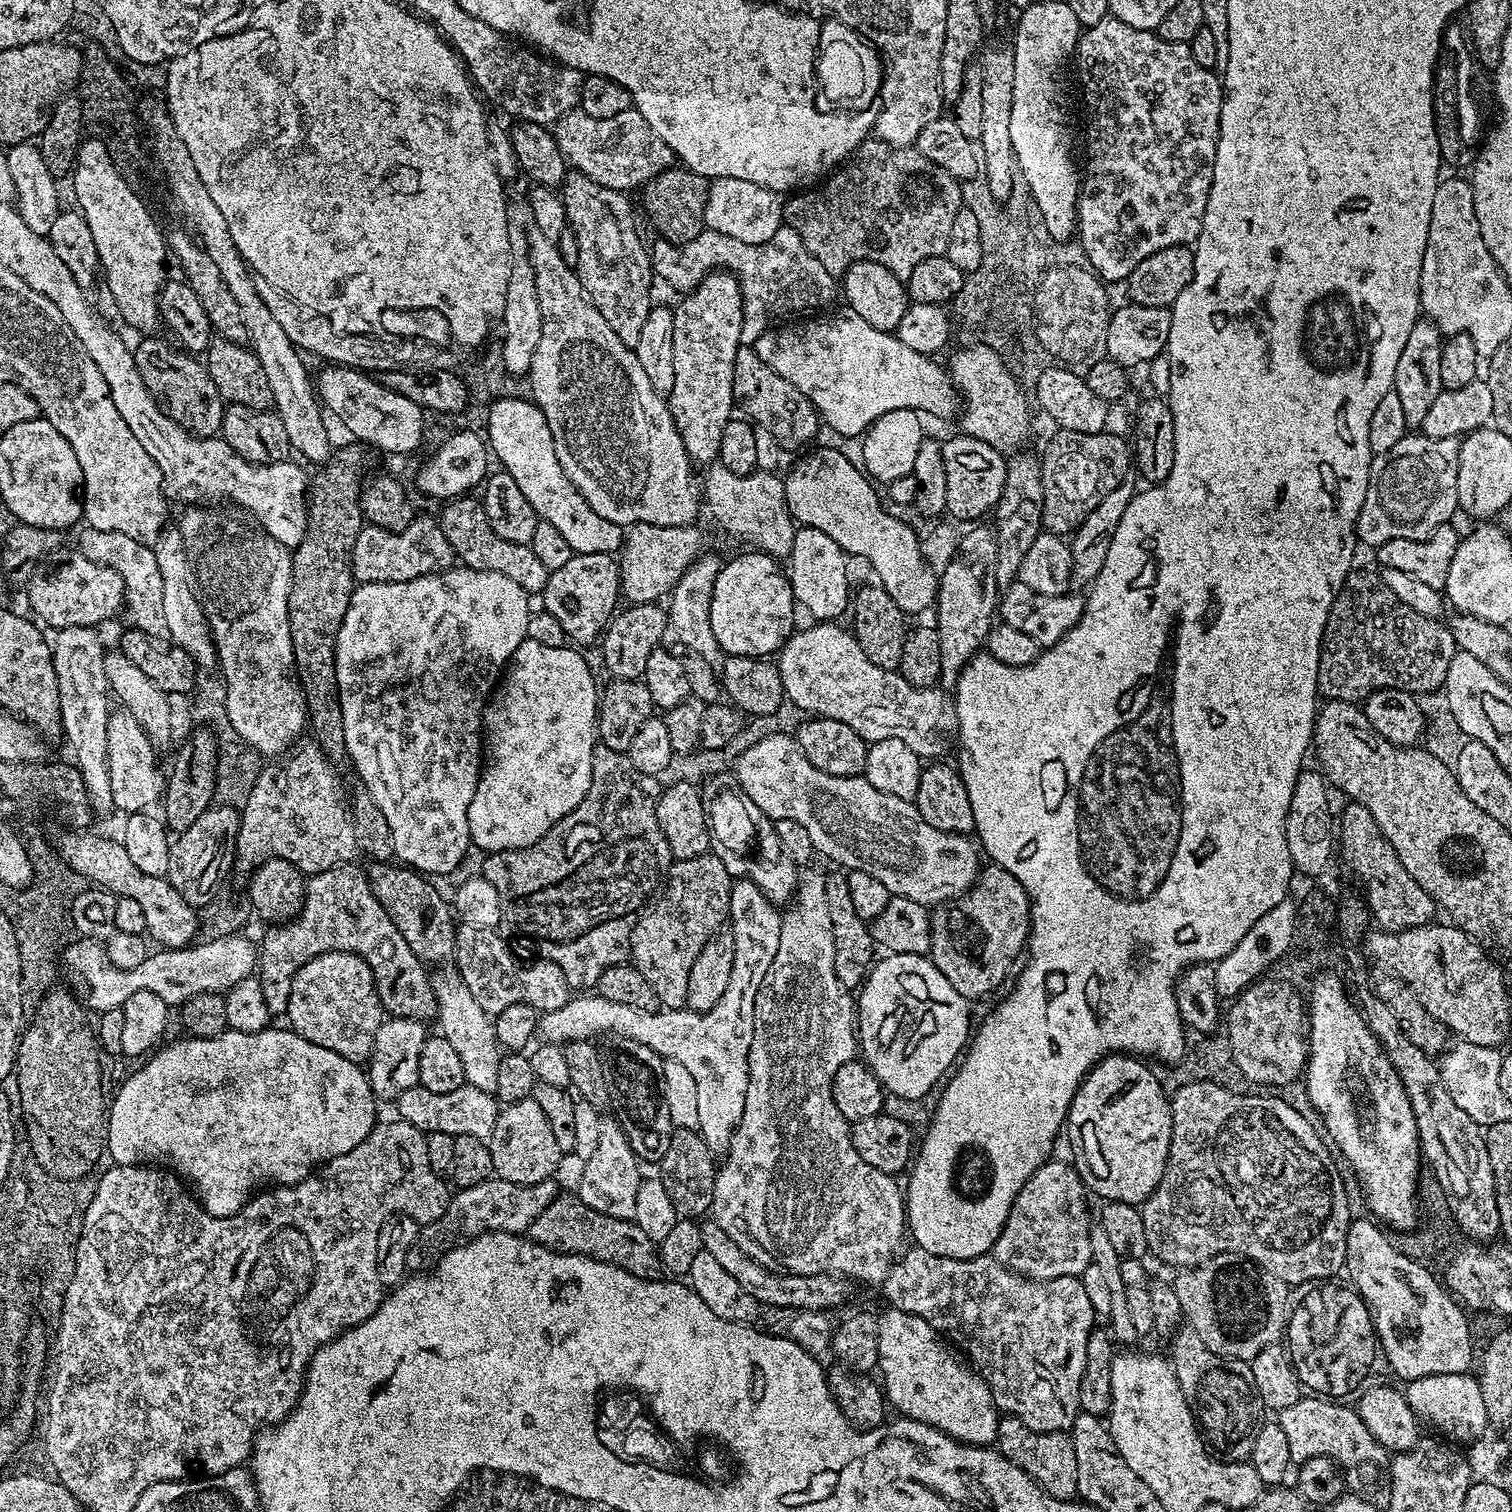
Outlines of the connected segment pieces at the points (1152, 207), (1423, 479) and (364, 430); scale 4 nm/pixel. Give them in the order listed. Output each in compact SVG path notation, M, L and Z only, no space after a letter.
M1108 15L1102 18L1102 22L1098 22L1094 26L1084 28L1080 33L1080 41L1076 43L1074 49L1074 68L1076 64L1076 76L1080 79L1080 88L1084 91L1084 104L1088 107L1088 161L1082 164L1082 183L1080 186L1080 203L1078 205L1078 241L1079 247L1082 249L1083 259L1086 261L1087 267L1092 270L1104 282L1110 280L1127 281L1129 274L1134 270L1134 266L1138 266L1138 262L1146 262L1146 258L1150 258L1150 254L1158 254L1167 248L1178 248L1181 246L1195 245L1197 238L1202 230L1202 218L1206 214L1206 202L1210 198L1210 182L1214 178L1214 154L1218 150L1218 134L1220 133L1220 115L1222 114L1222 102L1224 101L1224 85L1221 77L1217 75L1213 69L1198 66L1198 62L1194 62L1194 54L1190 54L1187 44L1179 44L1178 42L1166 42L1157 36L1155 31L1146 28L1135 28L1134 26L1126 26L1126 22L1122 22L1118 18Z
M1409 434L1402 438L1402 442L1397 442L1391 450L1386 450L1386 454L1382 454L1381 456L1373 456L1372 465L1370 466L1370 474L1368 475L1368 485L1366 486L1366 498L1362 502L1362 510L1358 514L1358 522L1356 523L1356 538L1357 541L1361 545L1369 544L1372 550L1380 548L1386 542L1394 542L1394 538L1410 538L1411 540L1425 540L1426 537L1432 533L1438 526L1442 526L1443 524L1449 523L1453 518L1452 515L1457 515L1458 509L1460 507L1460 503L1458 502L1458 454L1460 453L1460 440L1457 438L1438 438L1435 440L1434 438L1430 438L1429 436L1425 436L1423 434Z
M344 365L326 366L320 376L316 378L316 392L323 407L338 418L339 422L356 438L359 443L372 445L384 452L392 454L406 454L414 451L422 440L424 432L424 410L405 398L396 394L382 384L379 379L357 368Z

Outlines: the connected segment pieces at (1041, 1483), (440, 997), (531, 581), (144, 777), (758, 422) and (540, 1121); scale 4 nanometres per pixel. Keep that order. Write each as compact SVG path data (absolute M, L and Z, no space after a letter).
M1004 1414L998 1422L994 1445L1014 1466L1018 1466L1046 1494L1059 1500L1070 1500L1078 1490L1078 1458L1068 1432L1039 1432L1030 1430L1018 1418Z
M444 970L433 971L430 976L432 989L436 995L435 1019L440 1020L439 1035L444 1036L446 1042L450 1042L450 1046L454 1046L455 1052L458 1053L458 1059L462 1061L465 1081L478 1090L492 1094L497 1083L498 1062L502 1055L496 1042L496 1025L493 1017L486 1015L482 1006L474 1002L474 994L470 994L459 972L440 971Z
M465 494L457 496L455 500L449 500L441 507L444 509L441 510L440 516L438 515L440 529L442 534L446 534L446 542L450 542L455 559L465 568L504 574L511 581L518 582L518 586L522 586L522 590L529 594L543 593L548 581L546 566L538 562L531 546L498 538L486 518L483 503L474 497L475 495Z
M116 710L109 715L106 726L106 750L113 809L121 813L143 812L162 796L162 776L156 773L156 752L151 740L129 712Z
M742 346L734 358L734 394L733 401L737 405L744 407L743 415L747 417L753 425L770 430L774 438L785 450L792 448L803 449L811 445L812 440L822 429L821 414L811 404L810 398L794 386L794 382L786 382L782 374L770 370L762 358L758 358L755 347Z
M531 1098L503 1105L486 1143L492 1155L493 1173L506 1182L537 1184L543 1180L551 1180L556 1163L562 1160L558 1142L554 1142L554 1133L550 1130L550 1122L546 1122L546 1114L542 1114L538 1102Z

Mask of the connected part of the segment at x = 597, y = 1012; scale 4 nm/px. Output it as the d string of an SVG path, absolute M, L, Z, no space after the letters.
M737 879L733 883L728 914L734 942L734 970L730 970L730 982L726 986L726 994L722 994L722 998L718 998L718 1002L708 1012L691 1010L639 1012L630 1006L618 1006L618 1002L610 1002L599 994L576 994L568 999L562 1010L545 1012L538 1020L539 1039L550 1044L563 1045L569 1040L592 1040L603 1032L612 1032L613 1037L625 1036L634 1042L642 1042L642 1046L650 1046L650 1050L654 1050L664 1060L678 1062L680 1067L686 1070L690 1083L697 1090L698 1131L713 1154L727 1153L734 1130L740 1124L744 1113L748 1085L748 1055L754 1038L756 995L762 986L762 978L766 978L766 970L770 970L774 962L774 954L778 954L780 937L781 913L777 905L769 901L766 894L750 880Z

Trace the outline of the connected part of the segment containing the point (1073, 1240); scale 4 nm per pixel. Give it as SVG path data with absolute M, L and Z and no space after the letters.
M1049 1159L1030 1174L1014 1198L1010 1214L1004 1220L1004 1229L992 1244L990 1255L999 1264L1029 1280L1081 1277L1092 1263L1092 1228L1088 1224L1088 1208L1084 1205L1084 1182L1071 1163L1063 1164L1056 1159Z

